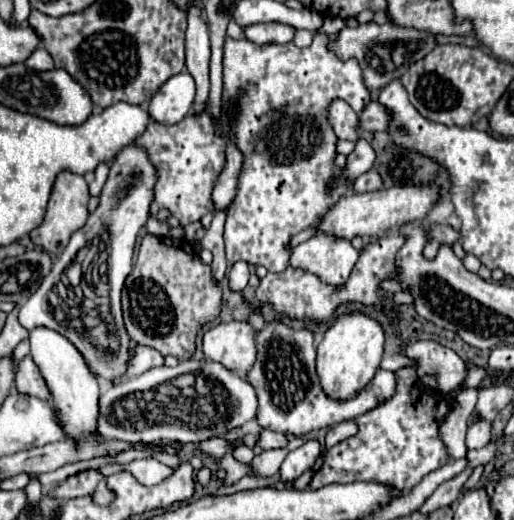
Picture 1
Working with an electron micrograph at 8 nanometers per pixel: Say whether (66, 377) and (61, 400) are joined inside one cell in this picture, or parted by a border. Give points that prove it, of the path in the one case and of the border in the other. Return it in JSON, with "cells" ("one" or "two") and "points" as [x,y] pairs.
{"cells":"one","points":[[63,389]]}

